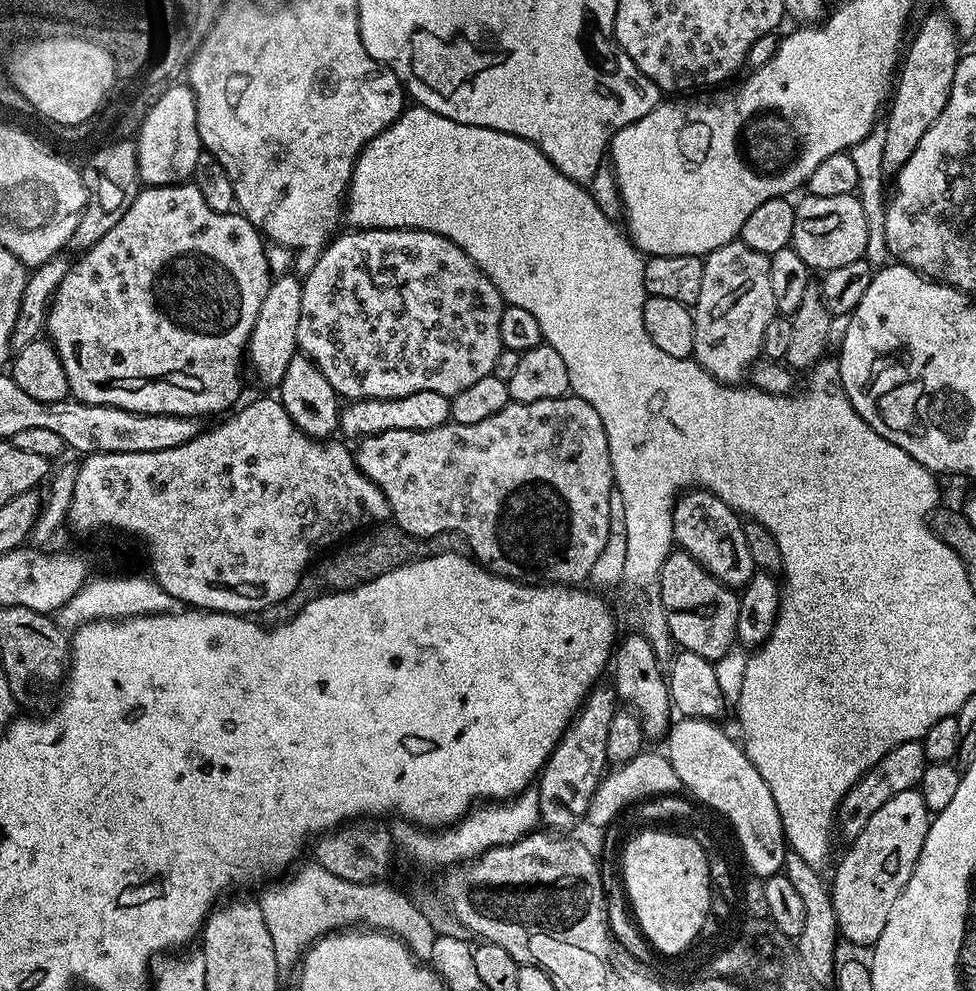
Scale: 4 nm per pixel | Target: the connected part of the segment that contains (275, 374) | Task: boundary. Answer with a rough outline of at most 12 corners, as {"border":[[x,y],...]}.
{"border":[[299,275],[275,277],[246,360],[275,389],[298,354]]}

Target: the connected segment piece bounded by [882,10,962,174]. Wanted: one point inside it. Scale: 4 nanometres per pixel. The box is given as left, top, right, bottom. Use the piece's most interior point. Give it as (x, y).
(926, 73)

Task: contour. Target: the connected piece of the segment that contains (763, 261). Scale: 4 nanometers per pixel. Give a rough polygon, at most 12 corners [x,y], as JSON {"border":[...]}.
{"border":[[737,238],[703,257],[692,356],[736,386],[778,315],[770,259]]}

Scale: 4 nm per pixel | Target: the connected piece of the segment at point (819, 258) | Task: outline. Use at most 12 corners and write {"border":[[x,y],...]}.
{"border":[[856,194],[805,195],[792,249],[823,274],[865,259]]}

